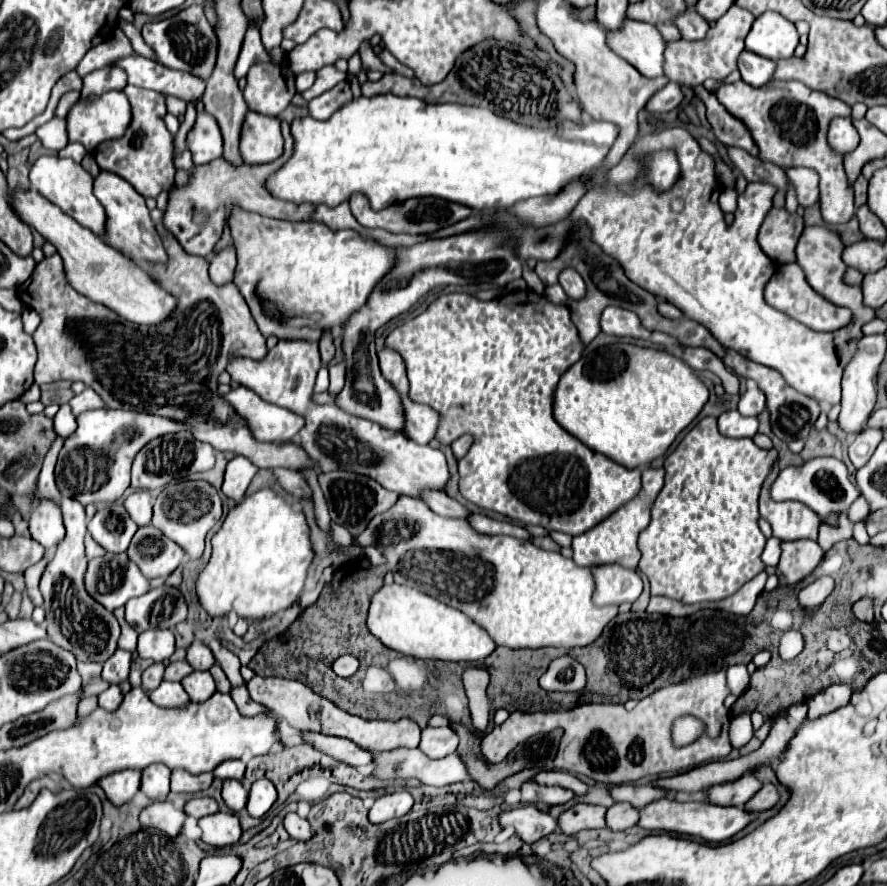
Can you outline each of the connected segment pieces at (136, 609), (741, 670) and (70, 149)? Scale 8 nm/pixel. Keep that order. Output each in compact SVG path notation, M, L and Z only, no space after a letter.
M159 586L125 604L125 618L137 630L175 628L187 618L187 602L179 588Z
M731 666L727 670L727 686L731 688L731 694L741 696L749 686L749 672L747 666Z
M67 144L61 152L59 152L59 158L71 158L73 162L81 162L85 158L87 150L81 146L81 144Z

